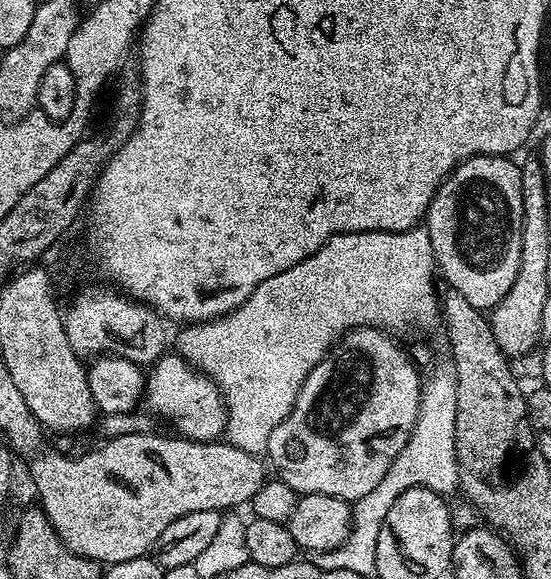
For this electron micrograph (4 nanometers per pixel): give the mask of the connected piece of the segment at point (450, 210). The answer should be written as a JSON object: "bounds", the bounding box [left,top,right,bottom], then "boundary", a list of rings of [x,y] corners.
{"bounds":[425,155,523,312],"boundary":[[[474,155],[459,164],[439,186],[439,192],[427,207],[425,226],[433,245],[438,274],[447,278],[450,290],[461,293],[469,305],[490,312],[513,289],[521,265],[523,202],[521,201],[520,164],[506,155]]]}

